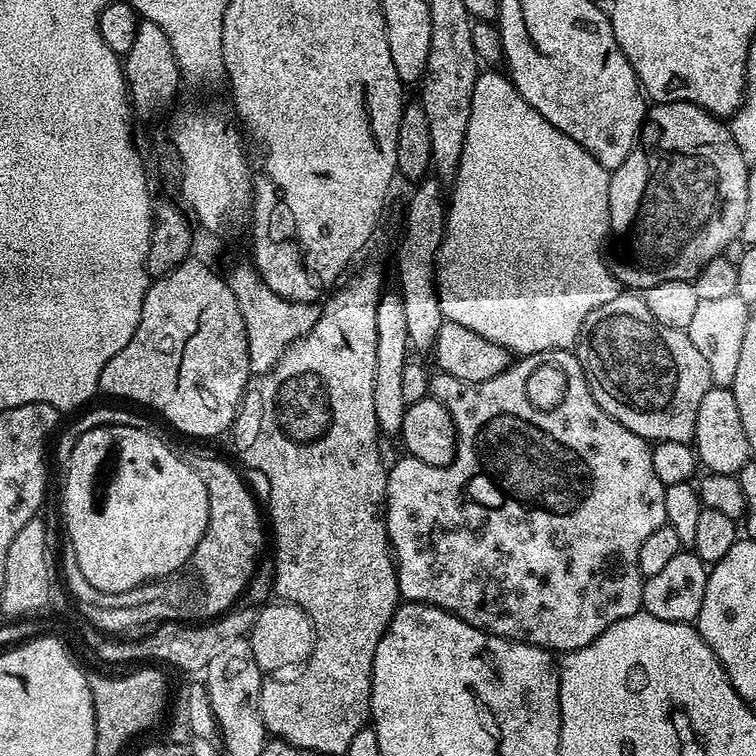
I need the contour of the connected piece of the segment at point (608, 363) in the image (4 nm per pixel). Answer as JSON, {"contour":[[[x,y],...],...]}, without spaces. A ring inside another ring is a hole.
{"contour":[[[624,290],[611,302],[606,302],[606,306],[598,306],[598,310],[589,314],[588,323],[582,326],[574,351],[580,359],[586,382],[592,387],[594,402],[598,402],[610,418],[622,422],[626,430],[649,442],[669,440],[693,443],[692,435],[696,429],[702,394],[714,386],[710,366],[706,363],[706,357],[694,347],[694,342],[690,342],[687,331],[662,326],[652,319],[643,295]]]}

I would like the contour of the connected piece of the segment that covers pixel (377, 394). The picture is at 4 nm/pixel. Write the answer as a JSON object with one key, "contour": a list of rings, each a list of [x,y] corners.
{"contour":[[[388,290],[378,302],[378,350],[374,366],[374,414],[376,426],[385,437],[395,437],[402,430],[402,418],[406,418],[408,403],[402,398],[402,370],[410,363],[410,345],[406,330],[406,309],[402,306],[399,291]]]}

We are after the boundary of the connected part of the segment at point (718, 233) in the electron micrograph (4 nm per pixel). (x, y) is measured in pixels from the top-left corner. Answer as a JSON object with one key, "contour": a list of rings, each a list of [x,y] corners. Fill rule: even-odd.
{"contour":[[[690,102],[653,103],[647,109],[644,122],[640,125],[640,134],[635,148],[626,158],[626,162],[622,162],[622,166],[611,169],[608,178],[610,247],[606,252],[606,263],[619,284],[628,290],[647,290],[671,280],[691,282],[698,274],[698,270],[702,270],[702,266],[706,266],[706,262],[710,262],[710,258],[721,255],[727,249],[724,248],[727,244],[737,243],[742,230],[742,222],[746,222],[749,167],[749,161],[745,160],[742,150],[738,150],[738,142],[734,142],[731,127],[721,117],[713,116],[704,108],[699,108],[697,104],[691,104]]]}

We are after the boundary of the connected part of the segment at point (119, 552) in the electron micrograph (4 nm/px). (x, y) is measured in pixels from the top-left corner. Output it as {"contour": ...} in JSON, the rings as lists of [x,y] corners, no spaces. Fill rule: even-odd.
{"contour":[[[123,422],[92,428],[86,434],[82,434],[82,438],[78,438],[70,458],[66,461],[66,468],[68,473],[64,476],[64,524],[68,527],[67,543],[74,550],[74,554],[78,554],[78,566],[82,566],[82,574],[86,574],[86,578],[94,586],[98,586],[98,590],[125,592],[134,586],[145,584],[147,580],[158,581],[176,573],[186,562],[192,544],[196,544],[196,536],[200,536],[200,532],[207,529],[208,495],[202,478],[198,478],[187,459],[183,460],[170,445],[163,444],[154,433],[147,432],[144,428],[135,428],[134,425]]]}

